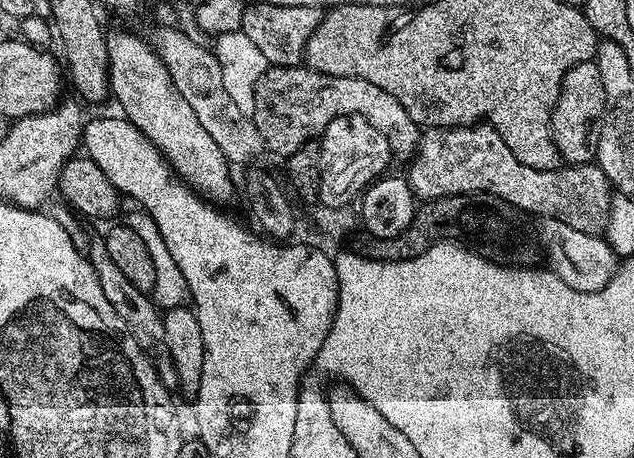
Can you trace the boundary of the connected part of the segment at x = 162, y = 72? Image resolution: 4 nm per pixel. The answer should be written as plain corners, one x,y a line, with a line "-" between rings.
107,33
109,51
110,96
119,104
118,112
126,117
141,135
145,135
167,158
176,177
200,197
212,203
224,203
235,193
231,182
232,166
227,156
217,147
217,142
205,131
205,126
197,120
193,107
185,100
185,95
177,91
165,63
155,54
146,40
135,33

